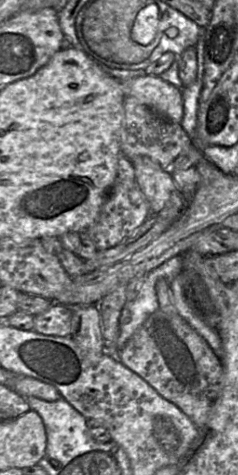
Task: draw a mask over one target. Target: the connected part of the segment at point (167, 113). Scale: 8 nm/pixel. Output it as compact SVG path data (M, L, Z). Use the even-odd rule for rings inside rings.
M147 73L134 78L109 75L123 84L126 96L137 98L167 121L181 124L184 106L182 94L178 88L159 76Z

